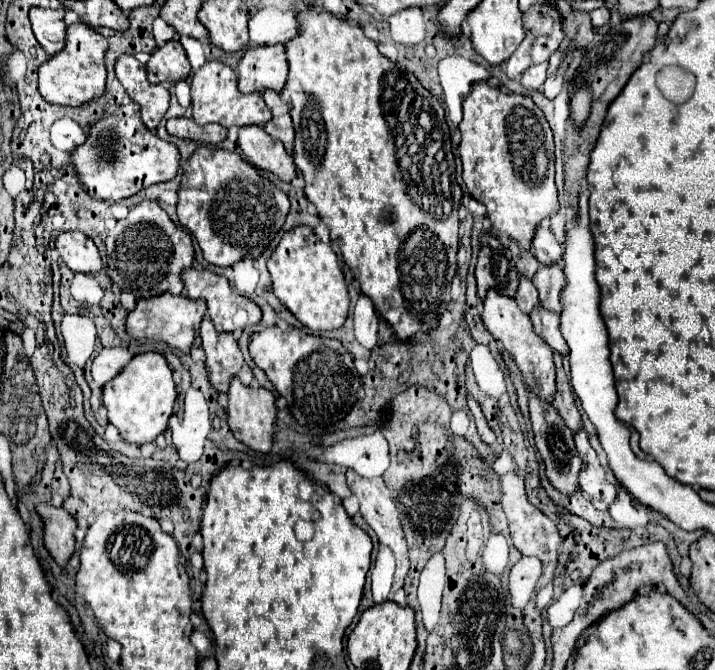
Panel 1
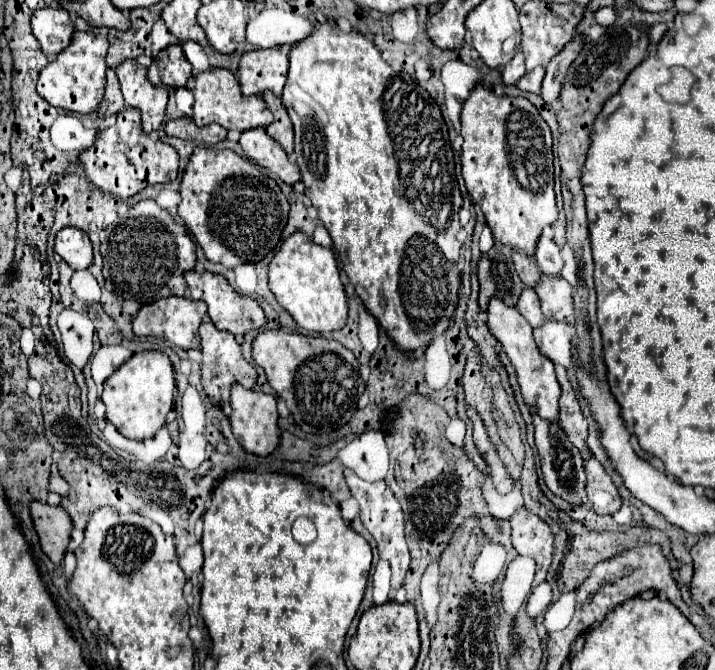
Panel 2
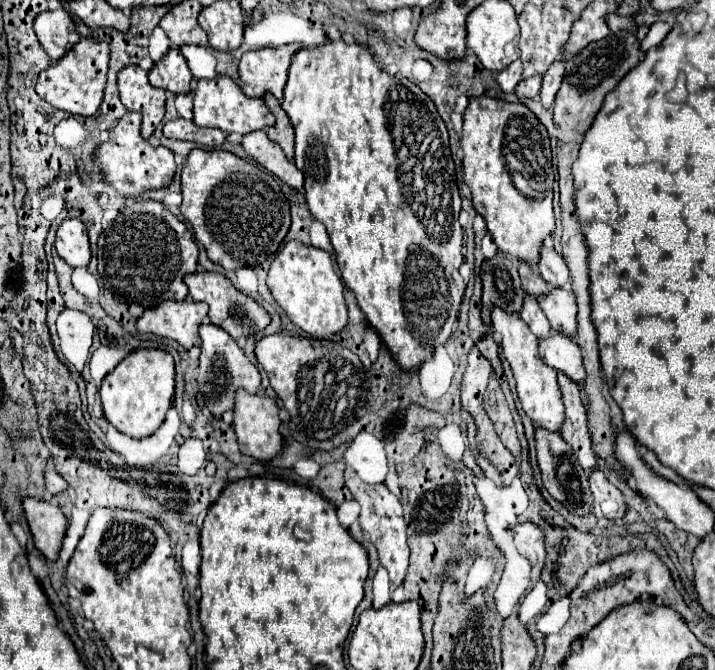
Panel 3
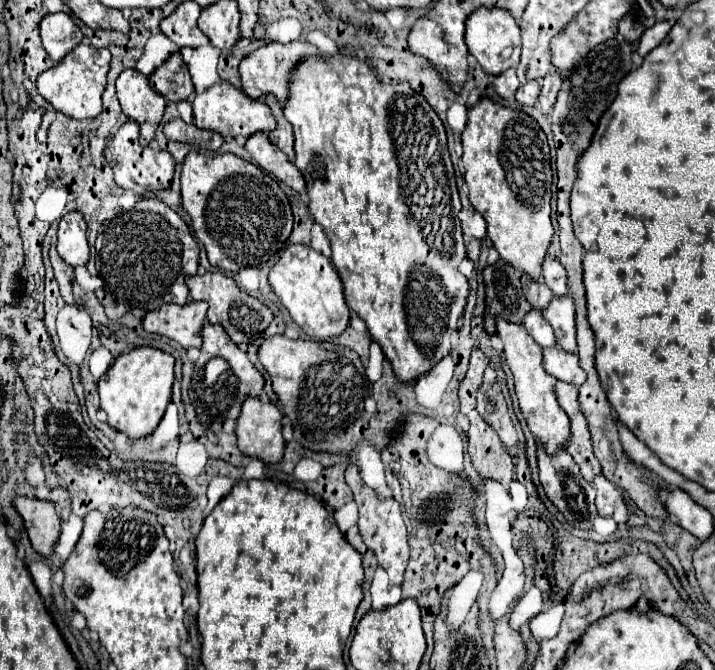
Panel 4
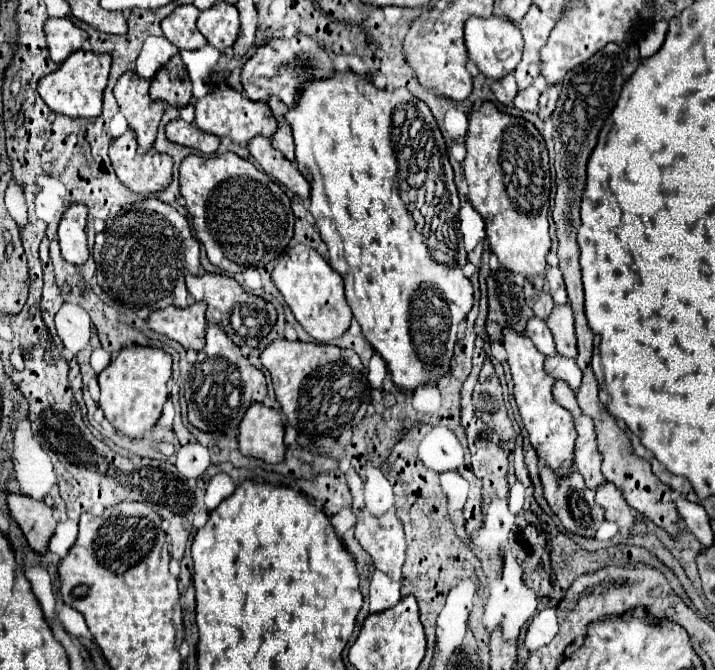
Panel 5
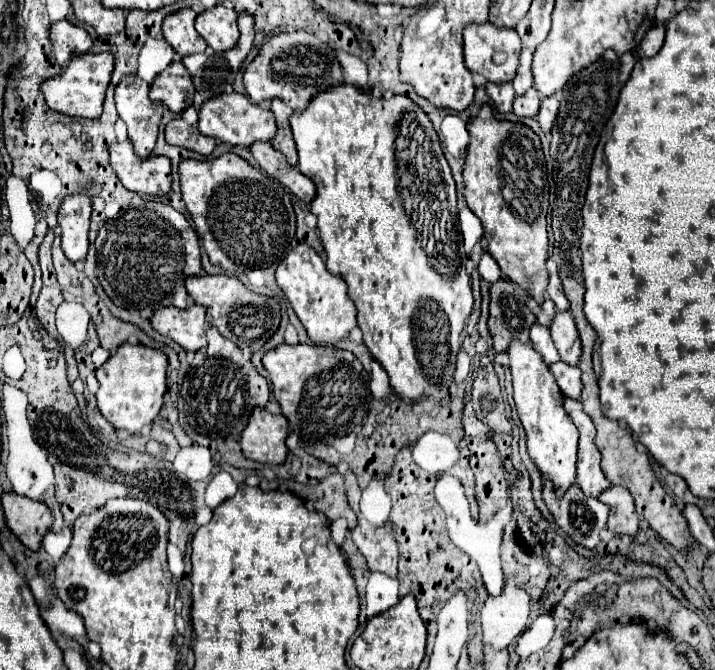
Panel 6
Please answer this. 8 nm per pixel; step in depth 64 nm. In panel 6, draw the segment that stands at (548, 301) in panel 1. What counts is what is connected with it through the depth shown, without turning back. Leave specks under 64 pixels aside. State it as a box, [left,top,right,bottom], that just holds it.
[550,312,582,366]

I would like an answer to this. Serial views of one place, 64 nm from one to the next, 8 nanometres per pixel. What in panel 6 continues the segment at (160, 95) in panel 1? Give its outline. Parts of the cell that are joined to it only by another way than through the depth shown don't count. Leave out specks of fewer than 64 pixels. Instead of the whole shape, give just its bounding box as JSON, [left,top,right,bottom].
[116,74,164,158]

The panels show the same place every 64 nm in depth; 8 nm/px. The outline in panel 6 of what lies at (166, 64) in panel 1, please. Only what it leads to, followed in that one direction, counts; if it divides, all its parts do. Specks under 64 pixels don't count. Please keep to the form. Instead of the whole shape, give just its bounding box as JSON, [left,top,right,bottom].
[150,62,192,114]

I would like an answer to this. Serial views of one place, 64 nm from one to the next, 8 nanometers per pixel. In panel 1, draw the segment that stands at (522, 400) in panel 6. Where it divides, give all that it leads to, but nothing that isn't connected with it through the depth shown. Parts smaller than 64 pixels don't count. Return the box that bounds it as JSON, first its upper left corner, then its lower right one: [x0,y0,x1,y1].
[482,292,556,402]

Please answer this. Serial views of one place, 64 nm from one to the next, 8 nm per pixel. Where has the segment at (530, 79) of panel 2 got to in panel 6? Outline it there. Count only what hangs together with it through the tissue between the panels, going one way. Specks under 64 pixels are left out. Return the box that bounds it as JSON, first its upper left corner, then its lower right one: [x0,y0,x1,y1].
[514,88,540,118]

